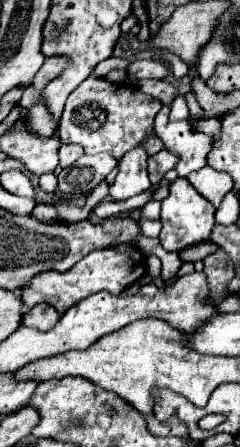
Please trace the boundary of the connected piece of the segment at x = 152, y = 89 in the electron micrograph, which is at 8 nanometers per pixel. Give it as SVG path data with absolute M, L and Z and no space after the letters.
M140 80L138 87L143 93L158 99L163 105L171 105L177 97L177 89L165 80Z

